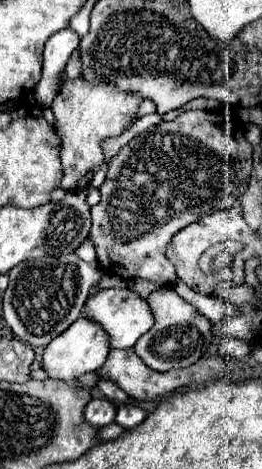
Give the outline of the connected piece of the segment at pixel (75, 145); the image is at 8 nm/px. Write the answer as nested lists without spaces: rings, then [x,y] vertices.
[[[83,77],[71,79],[63,85],[59,95],[55,97],[51,109],[57,117],[57,133],[63,137],[61,143],[61,161],[63,161],[63,181],[61,187],[67,191],[85,189],[95,175],[95,169],[103,163],[101,159],[101,143],[105,139],[119,137],[135,123],[137,109],[143,97],[135,93],[127,93],[109,83],[91,83]]]

